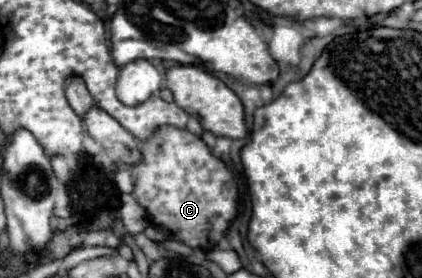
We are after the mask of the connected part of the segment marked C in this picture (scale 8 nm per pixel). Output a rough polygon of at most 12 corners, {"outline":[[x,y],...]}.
{"outline":[[158,127],[130,165],[156,229],[220,245],[238,181],[188,129]]}

